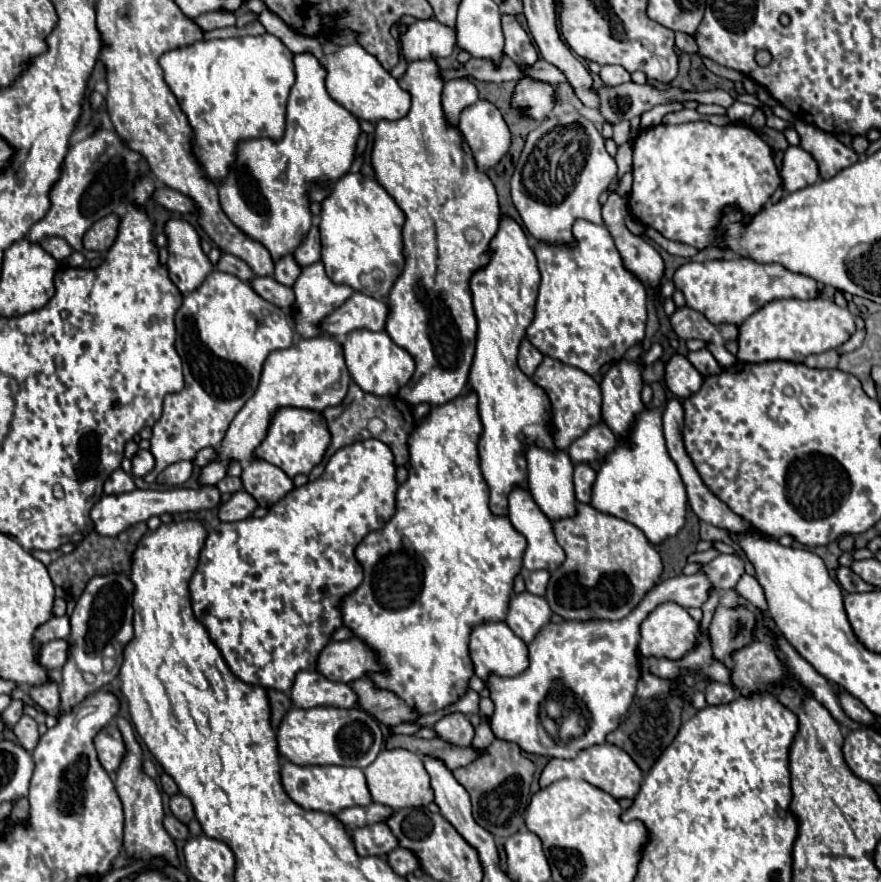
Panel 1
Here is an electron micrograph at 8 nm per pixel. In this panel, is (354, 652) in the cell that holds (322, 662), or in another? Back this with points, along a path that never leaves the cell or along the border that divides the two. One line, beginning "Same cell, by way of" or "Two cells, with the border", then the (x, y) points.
Same cell, by way of (338, 660)

